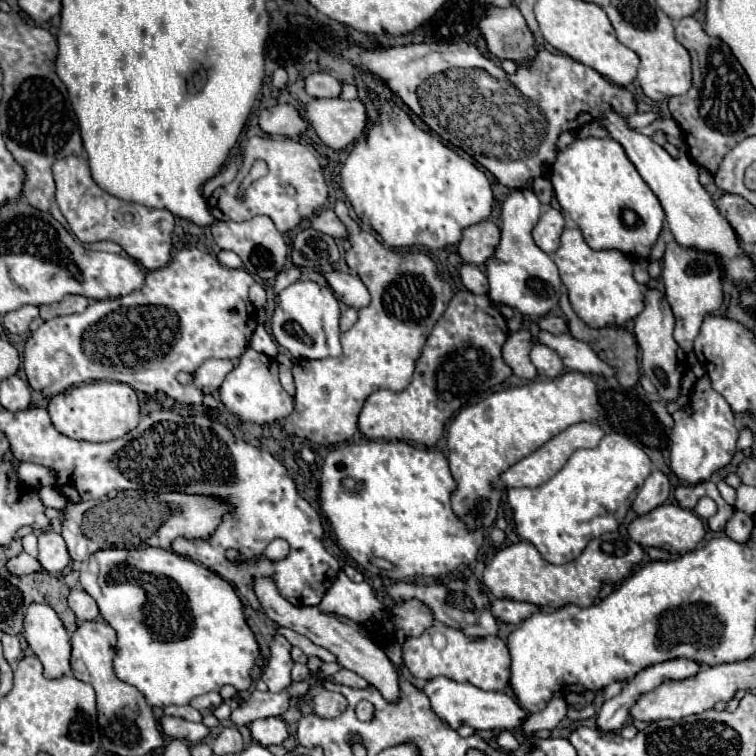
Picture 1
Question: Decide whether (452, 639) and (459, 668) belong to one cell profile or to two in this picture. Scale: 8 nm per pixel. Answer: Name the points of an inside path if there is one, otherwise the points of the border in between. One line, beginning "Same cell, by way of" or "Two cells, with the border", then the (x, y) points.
Same cell, by way of (456, 664)

